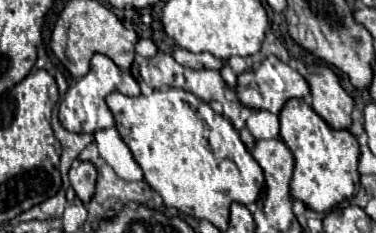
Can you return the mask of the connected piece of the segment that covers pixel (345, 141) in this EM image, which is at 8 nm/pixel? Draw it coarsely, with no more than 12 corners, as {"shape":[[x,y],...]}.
{"shape":[[304,99],[279,113],[290,195],[322,213],[352,199],[360,147]]}

